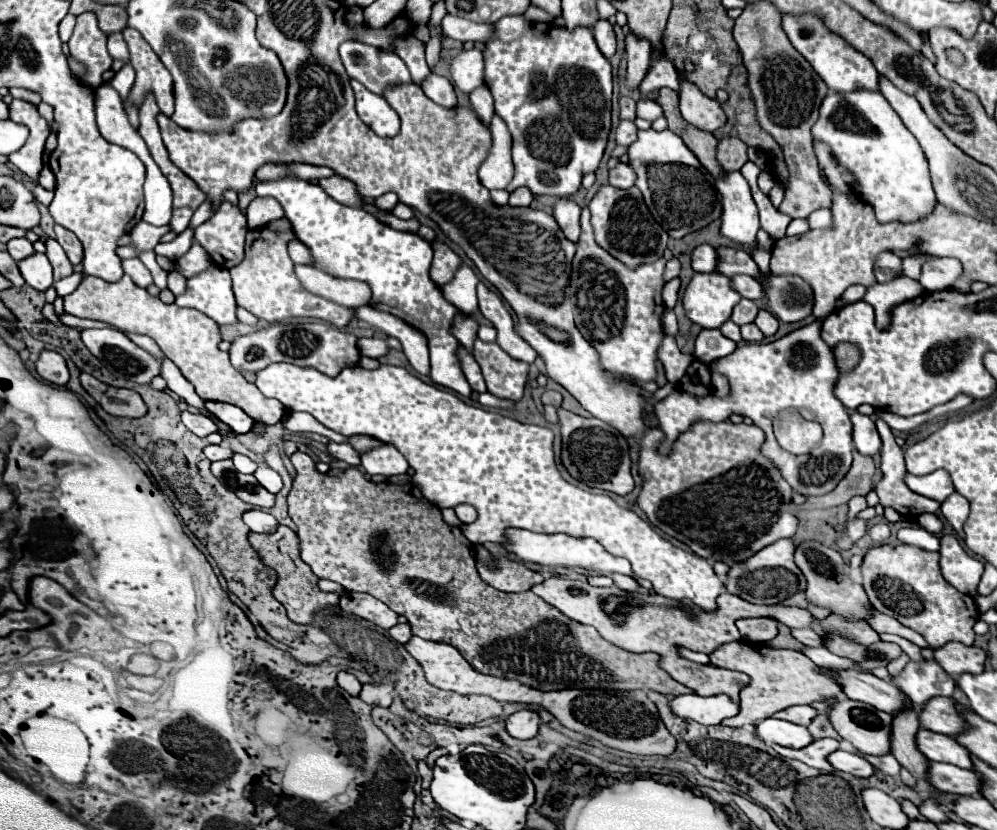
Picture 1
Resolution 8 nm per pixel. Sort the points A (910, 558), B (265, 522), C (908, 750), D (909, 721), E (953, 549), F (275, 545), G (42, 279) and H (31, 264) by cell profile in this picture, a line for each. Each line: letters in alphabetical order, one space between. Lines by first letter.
A
B
C D
E
F
G H

